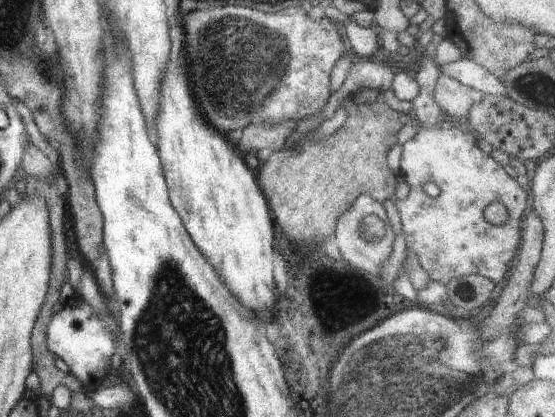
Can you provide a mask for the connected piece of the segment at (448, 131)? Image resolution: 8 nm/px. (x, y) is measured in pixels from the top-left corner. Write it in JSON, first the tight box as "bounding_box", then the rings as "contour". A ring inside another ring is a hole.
{"bounding_box":[395,124,528,285],"contour":[[[431,124],[429,126],[420,126],[418,133],[412,137],[409,141],[406,141],[404,146],[404,152],[402,153],[402,159],[400,161],[401,175],[404,176],[405,181],[410,185],[410,195],[404,200],[396,199],[395,205],[398,211],[400,219],[400,228],[403,230],[403,235],[406,239],[406,246],[409,251],[414,251],[418,255],[418,261],[420,265],[424,267],[424,270],[428,273],[430,280],[436,281],[436,283],[448,285],[450,281],[457,280],[458,277],[470,277],[470,275],[480,275],[481,277],[490,279],[494,284],[499,283],[502,279],[508,277],[510,273],[510,264],[514,261],[514,257],[520,255],[521,246],[521,229],[522,229],[522,218],[524,217],[524,211],[526,208],[526,203],[528,201],[528,193],[524,191],[522,187],[516,181],[516,178],[510,177],[508,173],[488,154],[485,154],[477,145],[475,137],[469,133],[465,134],[460,129],[452,127],[449,124],[441,127],[440,124]],[[423,182],[435,182],[440,189],[438,197],[430,197],[424,191],[422,185]],[[499,203],[504,205],[508,211],[508,221],[502,225],[492,225],[488,222],[484,216],[484,212],[487,206]]]}

